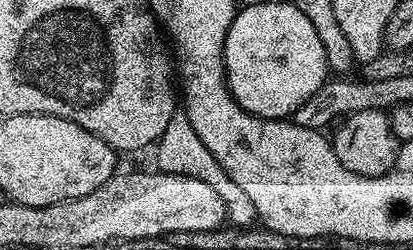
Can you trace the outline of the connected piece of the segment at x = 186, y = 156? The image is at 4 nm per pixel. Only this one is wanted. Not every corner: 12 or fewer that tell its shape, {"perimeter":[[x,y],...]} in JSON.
{"perimeter":[[184,111],[156,141],[159,171],[198,178],[235,227],[257,223],[254,202],[218,166]]}

